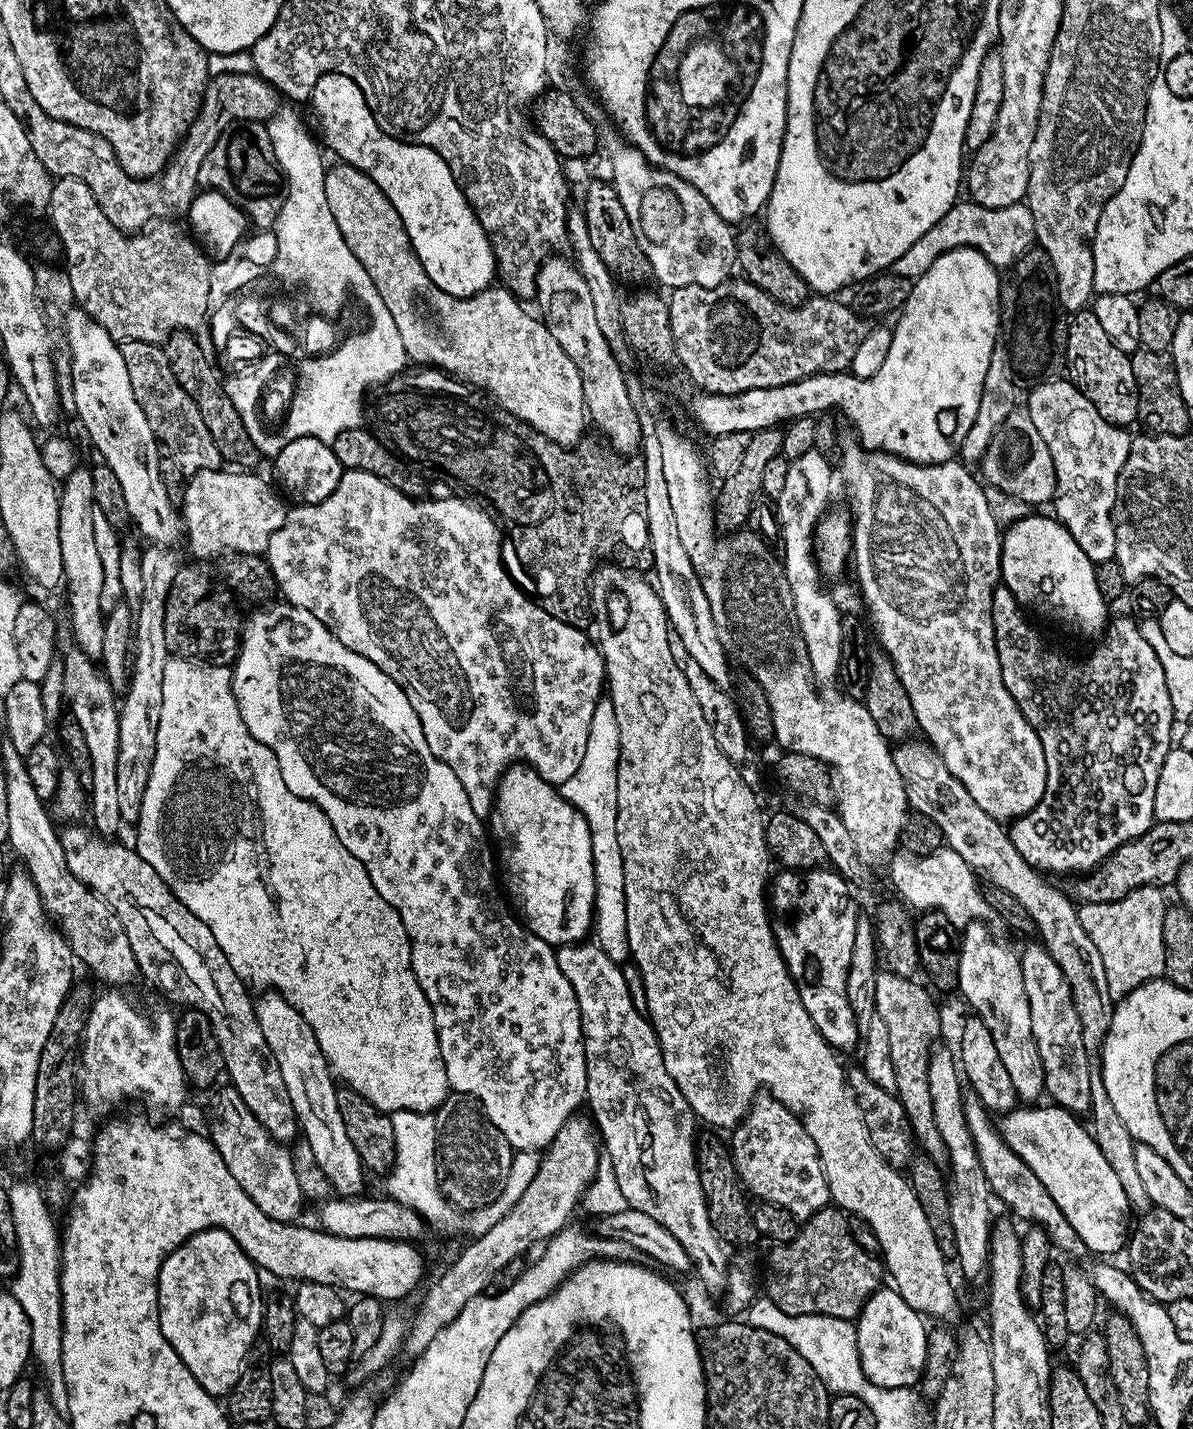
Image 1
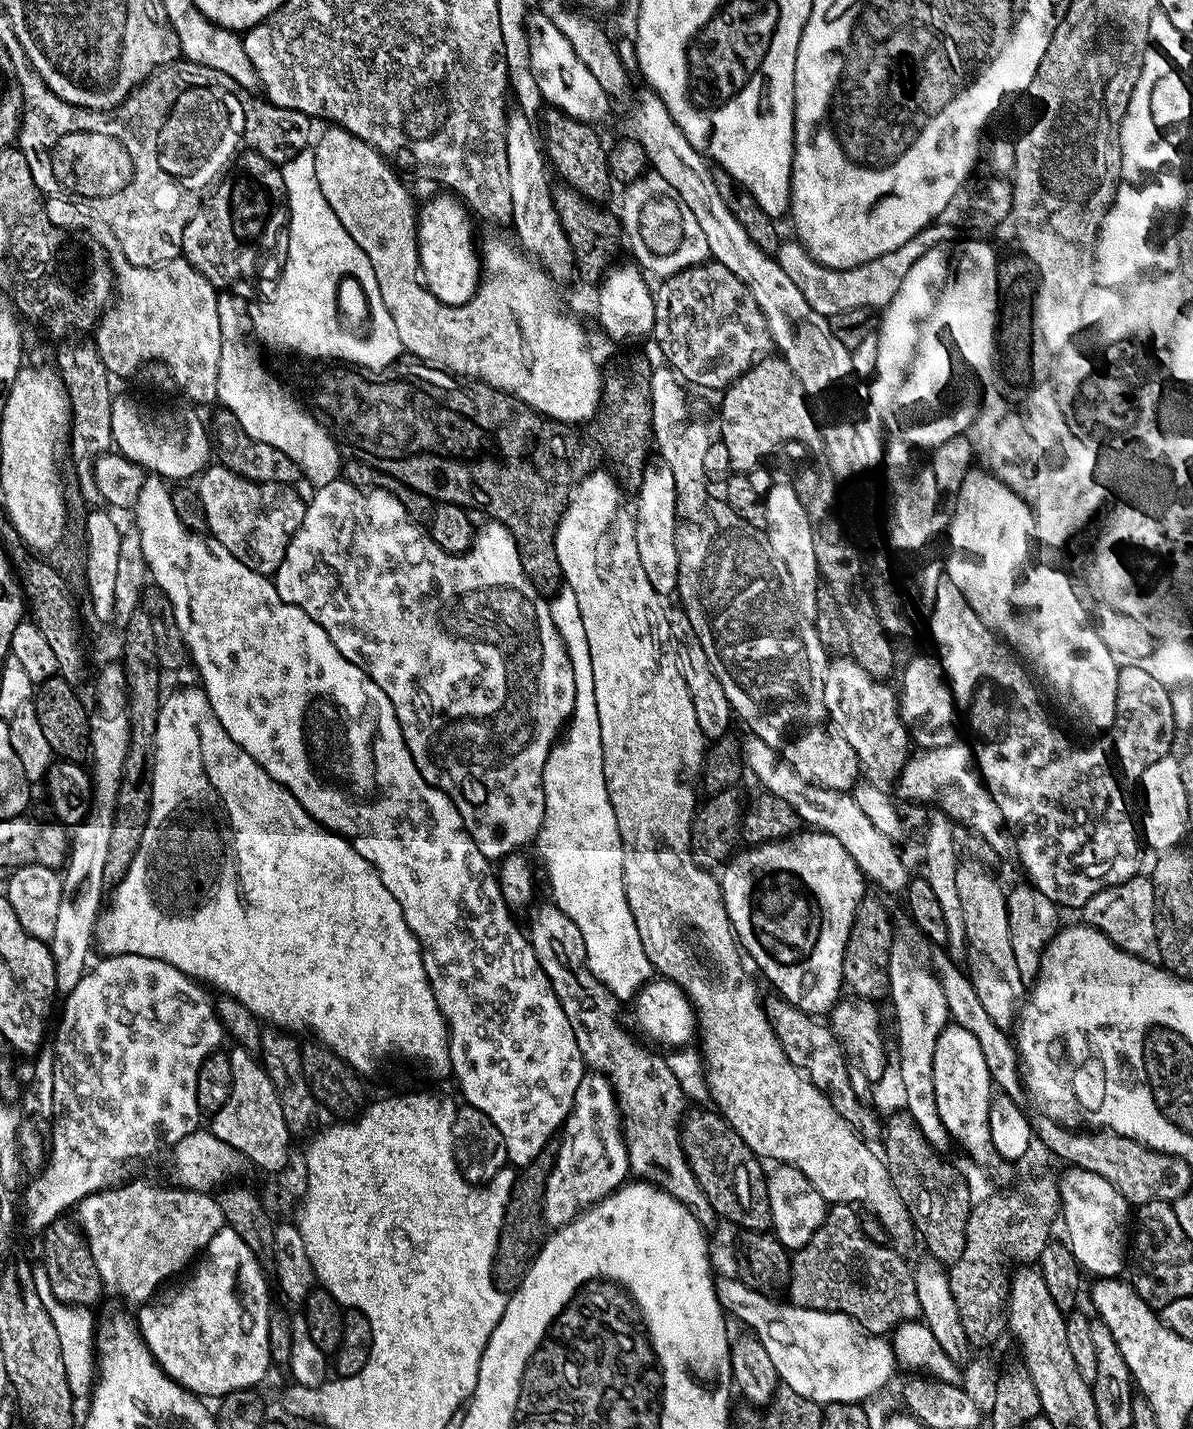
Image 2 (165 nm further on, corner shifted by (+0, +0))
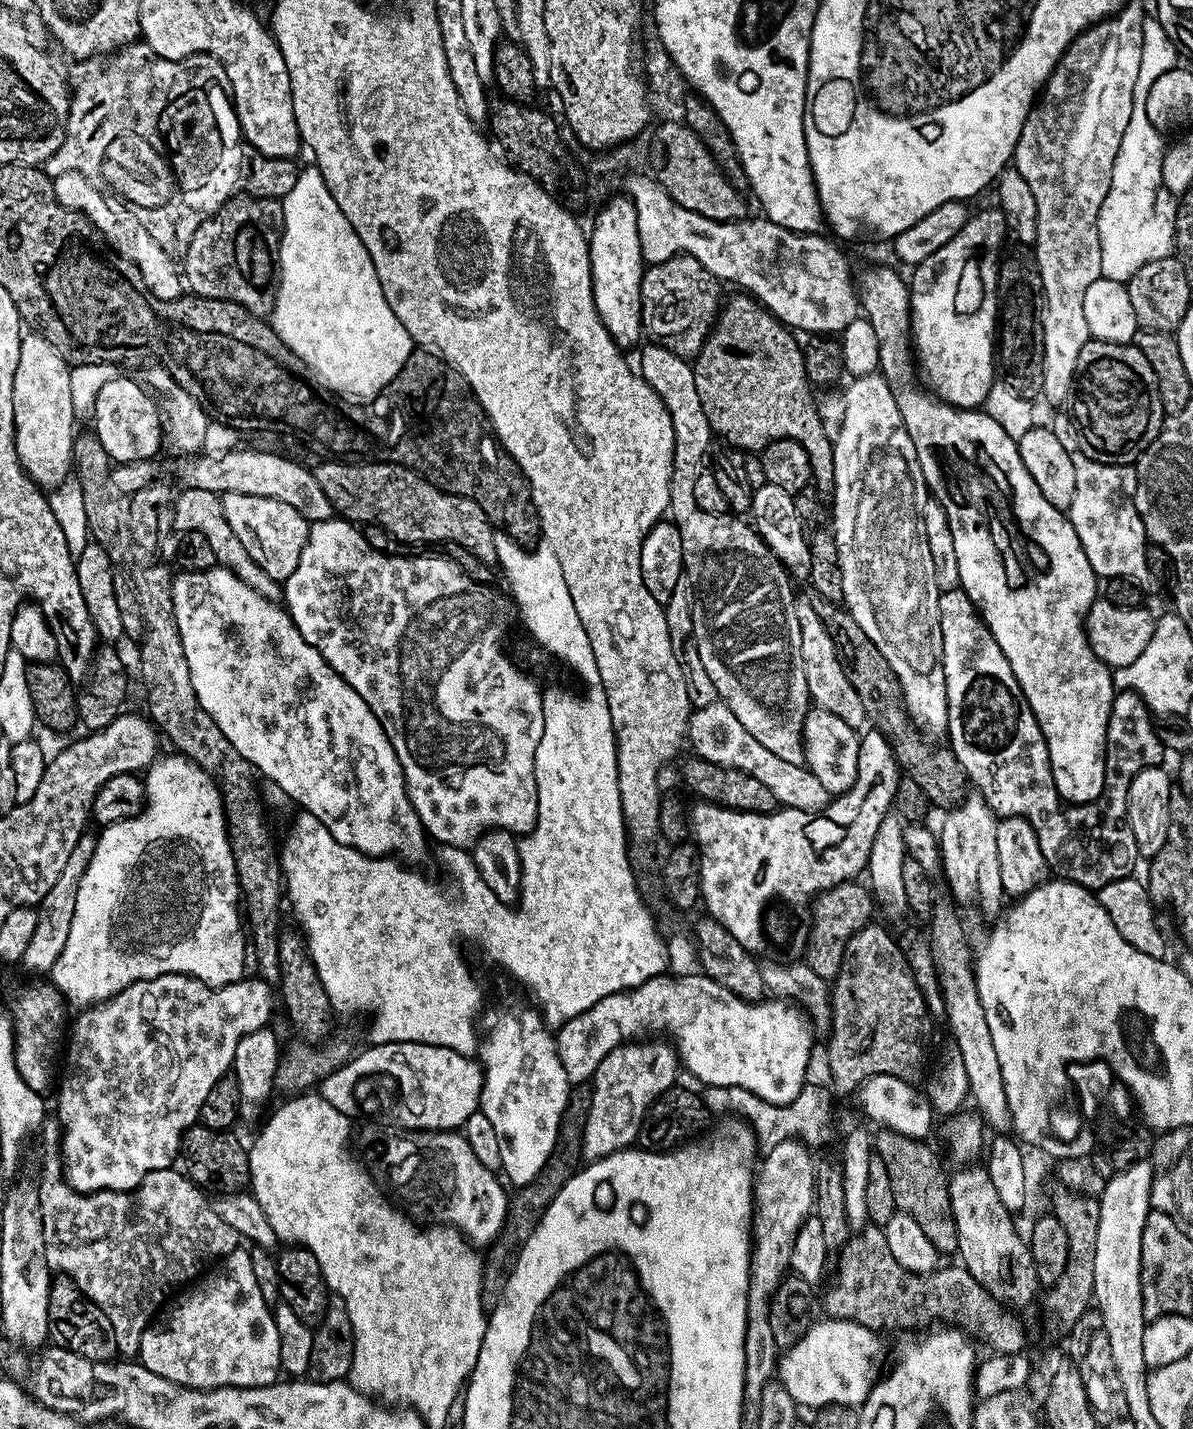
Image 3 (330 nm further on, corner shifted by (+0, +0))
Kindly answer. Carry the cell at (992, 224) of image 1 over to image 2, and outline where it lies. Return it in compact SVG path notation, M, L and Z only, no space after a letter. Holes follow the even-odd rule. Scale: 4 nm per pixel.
M933 222L918 234L914 234L914 238L910 238L910 242L902 242L902 246L898 246L898 250L890 250L890 254L882 254L862 266L853 268L827 268L818 263L804 249L803 244L795 238L785 239L776 249L774 258L782 266L782 270L786 270L786 274L790 274L794 286L798 286L798 290L802 290L802 298L806 298L806 302L810 302L810 306L814 306L814 310L818 310L818 314L827 317L843 316L859 313L859 308L877 308L877 310L887 308L889 302L894 298L894 294L898 294L902 282L906 282L906 274L913 268L914 262L918 262L918 258L922 258L922 254L926 254L926 250L934 250L955 241L956 234L958 232L955 227Z

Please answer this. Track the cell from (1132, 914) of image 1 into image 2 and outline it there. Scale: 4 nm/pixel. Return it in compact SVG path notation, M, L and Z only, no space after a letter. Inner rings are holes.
M1137 874L1122 882L1118 886L1110 886L1090 902L1086 902L1082 909L1083 923L1090 928L1096 928L1117 948L1129 952L1137 960L1149 962L1159 961L1158 938L1156 937L1156 899L1154 886L1147 875Z

